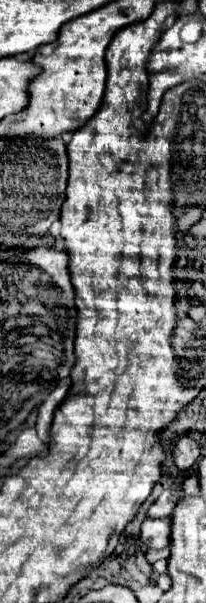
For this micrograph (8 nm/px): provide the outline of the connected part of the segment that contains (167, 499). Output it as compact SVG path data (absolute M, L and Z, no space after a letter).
M164 490L160 494L160 498L148 510L148 518L168 518L168 516L172 516L178 500L180 500L180 496L176 496L172 490Z

